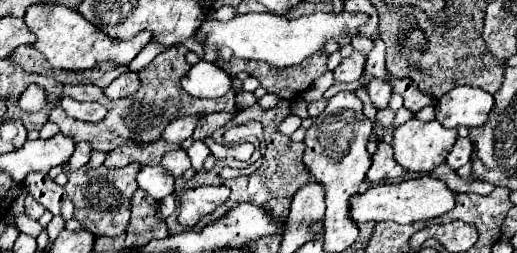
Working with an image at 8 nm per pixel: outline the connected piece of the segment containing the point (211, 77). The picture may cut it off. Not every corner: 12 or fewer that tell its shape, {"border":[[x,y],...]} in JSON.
{"border":[[200,60],[182,78],[194,98],[220,98],[230,76]]}

